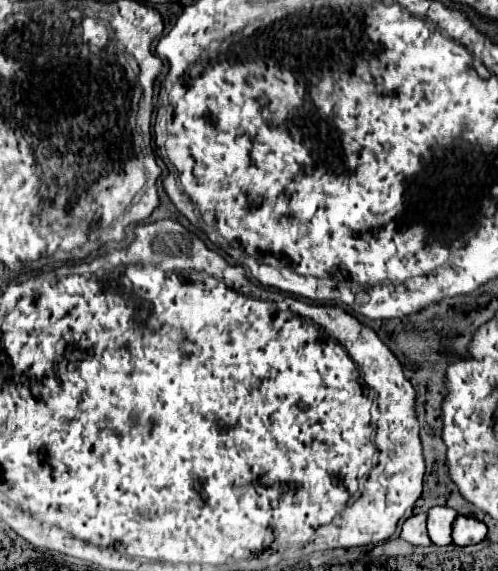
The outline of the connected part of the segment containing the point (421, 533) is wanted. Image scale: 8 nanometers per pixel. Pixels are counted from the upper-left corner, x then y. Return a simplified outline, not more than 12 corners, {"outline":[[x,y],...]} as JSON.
{"outline":[[425,512],[407,518],[401,538],[413,546],[429,546]]}

